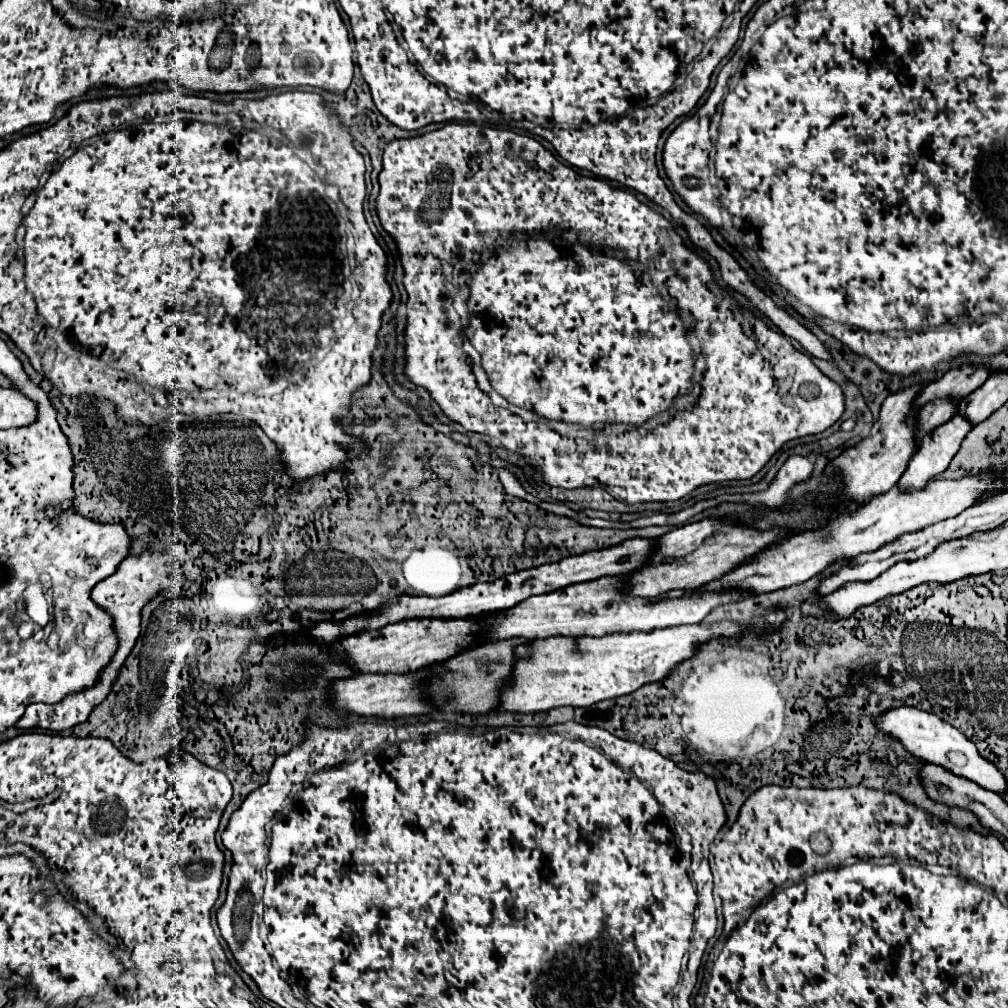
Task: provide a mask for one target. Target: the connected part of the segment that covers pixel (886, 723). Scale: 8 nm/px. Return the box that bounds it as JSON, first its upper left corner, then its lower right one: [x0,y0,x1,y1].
[874,706,1006,792]

